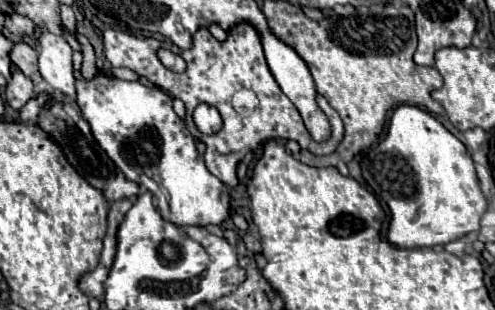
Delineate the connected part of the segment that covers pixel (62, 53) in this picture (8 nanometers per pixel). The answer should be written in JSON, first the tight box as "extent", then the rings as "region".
{"extent":[38,31,76,97],"region":[[[42,31],[38,35],[40,53],[38,67],[42,79],[52,87],[62,91],[68,97],[76,97],[74,89],[74,69],[72,69],[72,47],[66,43],[62,35],[54,35],[50,31]]]}

